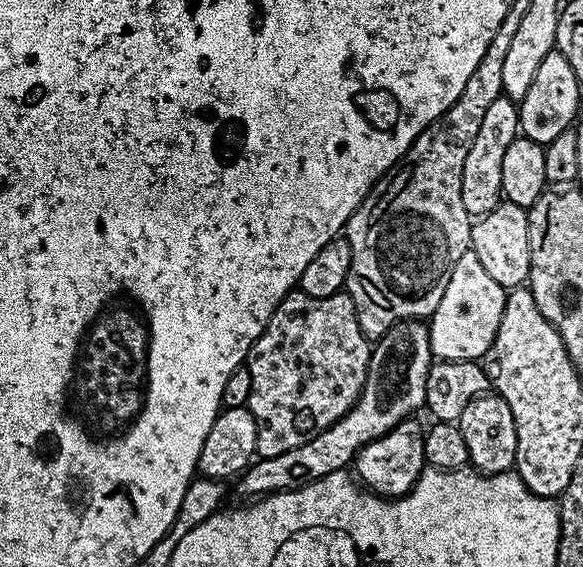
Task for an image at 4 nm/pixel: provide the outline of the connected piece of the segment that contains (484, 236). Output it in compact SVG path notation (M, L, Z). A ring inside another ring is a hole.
M500 201L489 213L478 216L471 225L470 250L477 253L485 273L505 289L519 289L531 278L528 208Z

